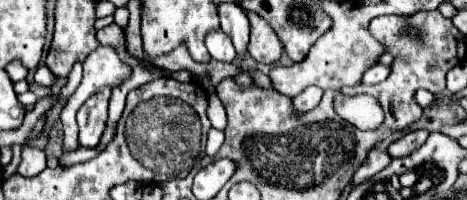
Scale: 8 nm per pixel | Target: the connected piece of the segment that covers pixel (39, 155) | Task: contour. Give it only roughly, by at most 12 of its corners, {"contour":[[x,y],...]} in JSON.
{"contour":[[23,145],[19,173],[33,177],[45,169],[45,153]]}

